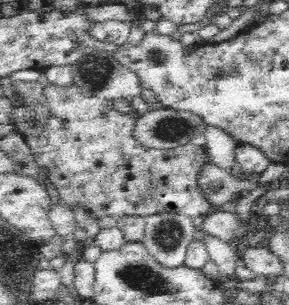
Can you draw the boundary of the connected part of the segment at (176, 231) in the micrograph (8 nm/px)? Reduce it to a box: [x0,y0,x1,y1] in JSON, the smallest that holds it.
[142,212,198,266]

